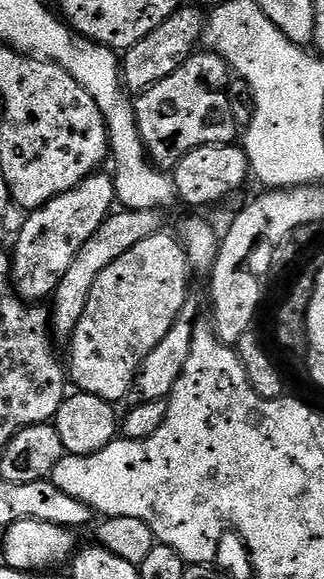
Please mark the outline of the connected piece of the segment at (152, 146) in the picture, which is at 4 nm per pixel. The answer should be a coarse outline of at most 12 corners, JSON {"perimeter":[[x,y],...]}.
{"perimeter":[[194,53],[136,98],[149,160],[236,142],[224,57]]}

